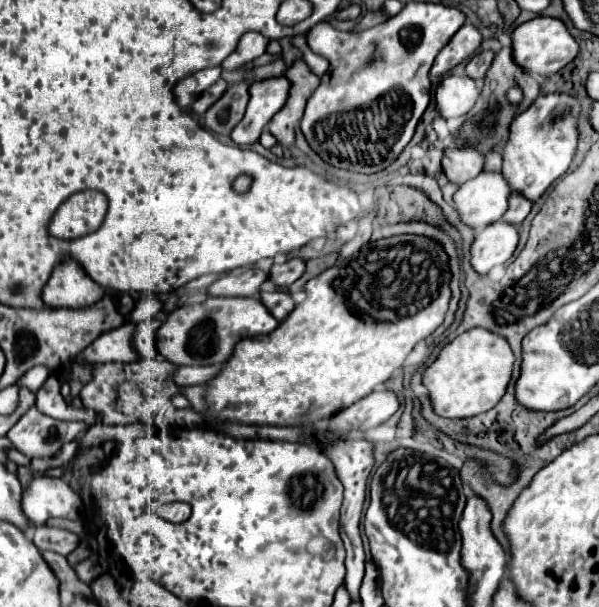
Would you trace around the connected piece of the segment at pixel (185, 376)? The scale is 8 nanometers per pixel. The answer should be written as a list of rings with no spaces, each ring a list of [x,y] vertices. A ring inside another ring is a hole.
[[[214,365],[214,367],[176,367],[170,381],[178,387],[202,385],[208,379],[212,379],[218,371],[220,371],[220,365]]]

